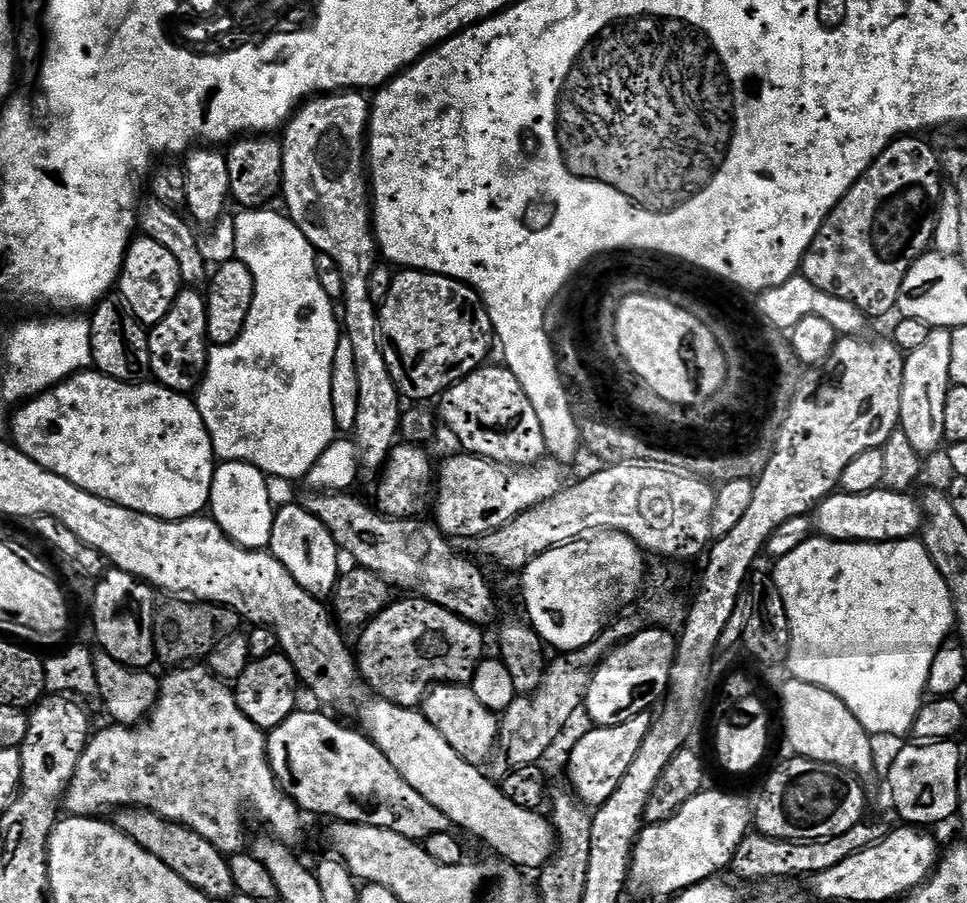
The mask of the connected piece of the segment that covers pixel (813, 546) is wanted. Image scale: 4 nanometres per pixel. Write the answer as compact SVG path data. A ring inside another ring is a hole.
M813 538L802 542L798 550L790 550L790 554L779 557L775 561L776 572L774 579L778 590L782 594L782 602L786 602L786 614L790 618L790 630L792 631L792 645L788 647L786 665L795 679L802 682L810 682L814 686L822 686L830 690L862 722L862 726L873 738L879 736L908 736L912 731L914 722L918 718L921 706L926 702L928 692L928 679L930 678L930 666L934 666L936 651L949 639L948 624L944 621L944 608L946 612L946 600L942 595L948 591L948 583L942 578L938 566L930 558L930 554L924 549L919 539L887 540L884 544L857 544L851 540L826 540Z

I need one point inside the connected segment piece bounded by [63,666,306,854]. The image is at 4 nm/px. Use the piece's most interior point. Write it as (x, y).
(198, 760)

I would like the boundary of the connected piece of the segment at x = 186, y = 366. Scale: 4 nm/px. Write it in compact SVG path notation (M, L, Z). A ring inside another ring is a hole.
M192 286L180 291L178 298L174 298L174 306L170 306L170 314L166 314L162 322L151 325L148 341L150 366L155 383L175 392L195 393L208 369L210 351L208 301L205 293Z

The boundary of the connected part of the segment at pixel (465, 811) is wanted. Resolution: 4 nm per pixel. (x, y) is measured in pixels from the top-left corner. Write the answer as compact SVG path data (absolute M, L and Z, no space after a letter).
M375 694L368 695L358 706L358 716L363 725L363 731L368 739L375 742L386 754L392 765L403 776L414 790L418 791L432 806L438 806L446 814L449 823L464 828L476 834L495 851L497 857L508 860L516 867L527 871L539 871L553 857L558 846L558 837L551 821L537 809L522 807L510 799L501 785L486 778L479 765L466 762L464 758L443 737L442 733L425 718L419 709L400 707L396 703L383 699Z

